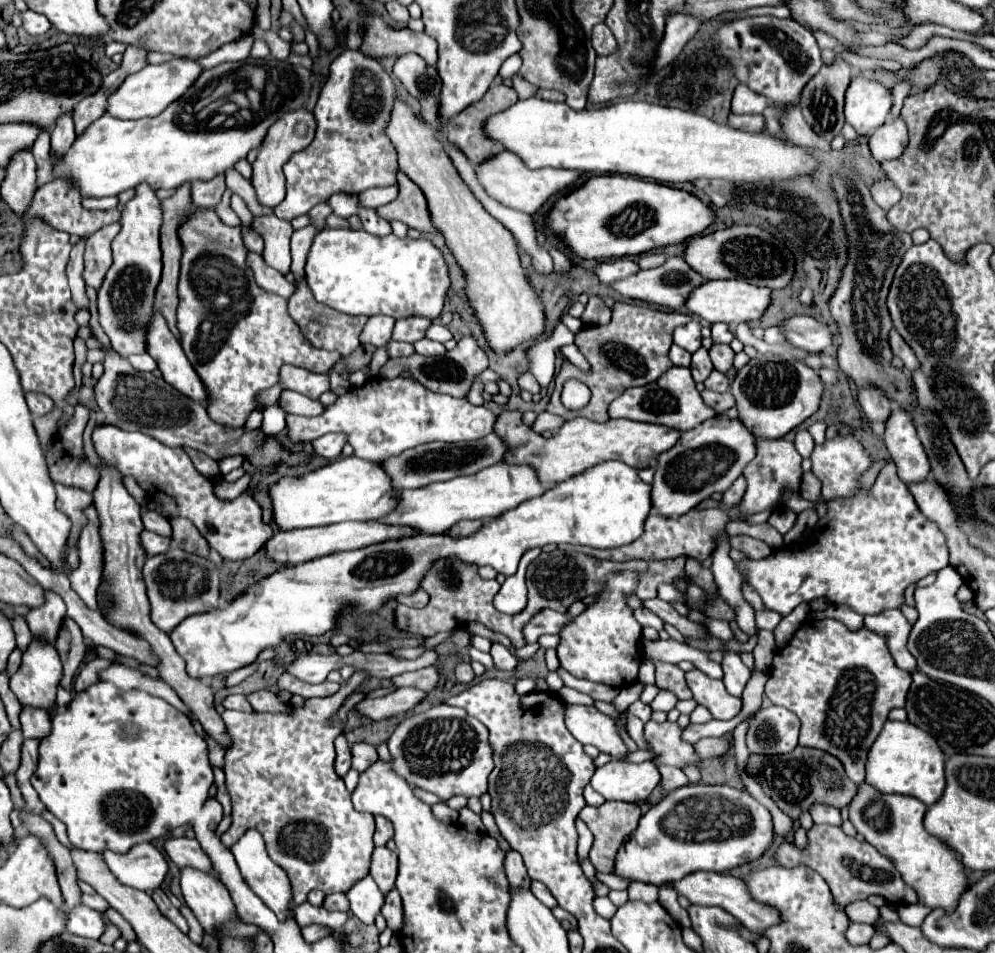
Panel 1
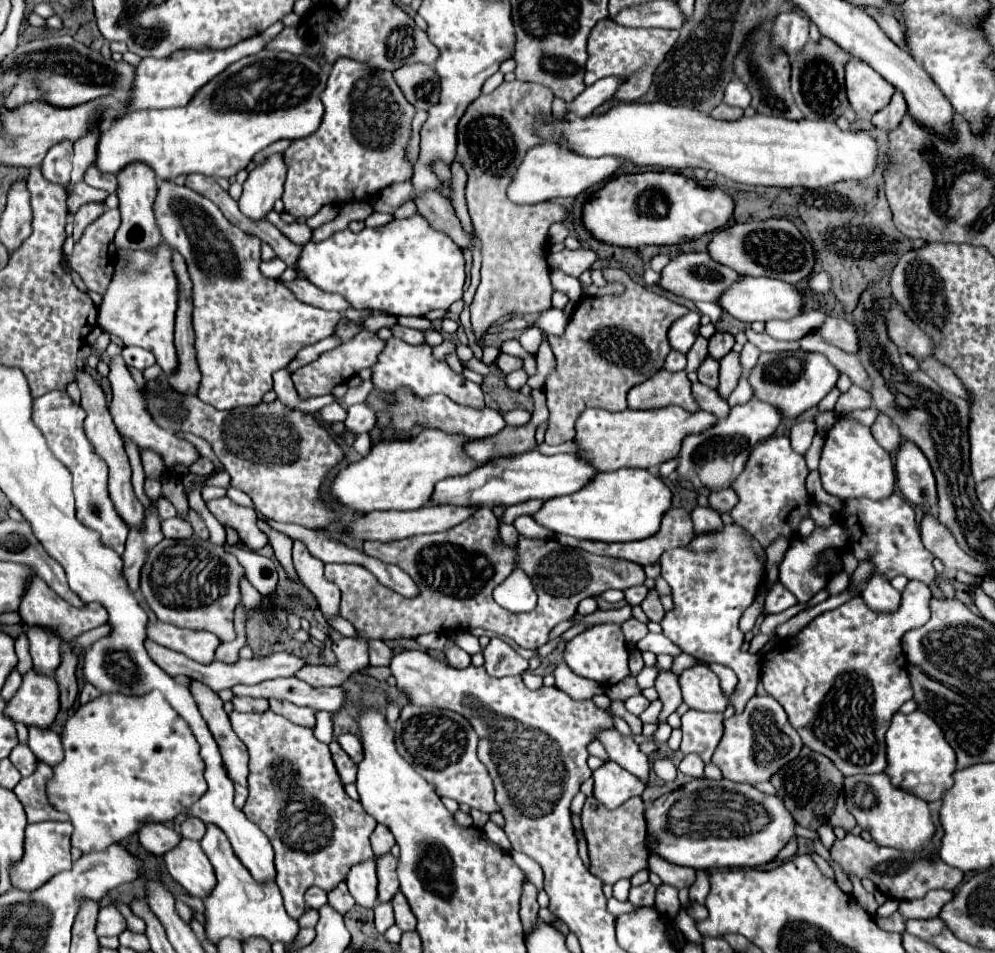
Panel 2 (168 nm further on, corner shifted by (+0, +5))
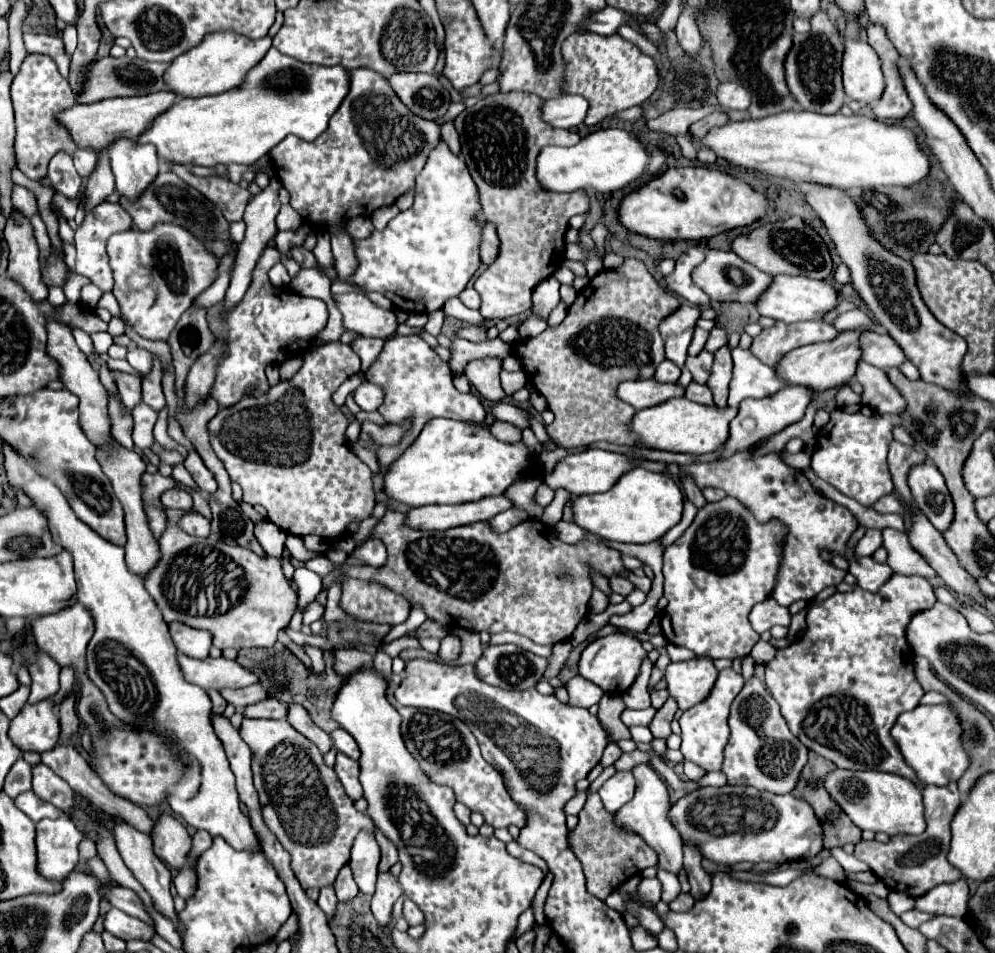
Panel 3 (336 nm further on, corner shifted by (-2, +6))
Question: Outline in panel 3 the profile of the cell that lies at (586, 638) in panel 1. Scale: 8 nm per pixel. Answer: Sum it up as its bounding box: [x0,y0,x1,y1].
[579,634,645,694]

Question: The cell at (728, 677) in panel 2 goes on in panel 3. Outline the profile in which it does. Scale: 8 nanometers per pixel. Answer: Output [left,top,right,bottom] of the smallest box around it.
[679,668,743,770]

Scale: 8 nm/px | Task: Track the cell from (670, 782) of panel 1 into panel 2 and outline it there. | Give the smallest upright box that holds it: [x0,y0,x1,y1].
[607,676,641,702]

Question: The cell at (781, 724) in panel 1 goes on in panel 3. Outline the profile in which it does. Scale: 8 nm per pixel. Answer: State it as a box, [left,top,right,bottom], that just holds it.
[721,678,809,794]

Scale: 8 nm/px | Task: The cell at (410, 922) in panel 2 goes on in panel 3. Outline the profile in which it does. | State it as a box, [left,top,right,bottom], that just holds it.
[403,900,423,926]

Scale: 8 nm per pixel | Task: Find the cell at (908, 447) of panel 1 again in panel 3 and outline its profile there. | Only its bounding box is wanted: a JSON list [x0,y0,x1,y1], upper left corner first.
[907,460,953,532]

